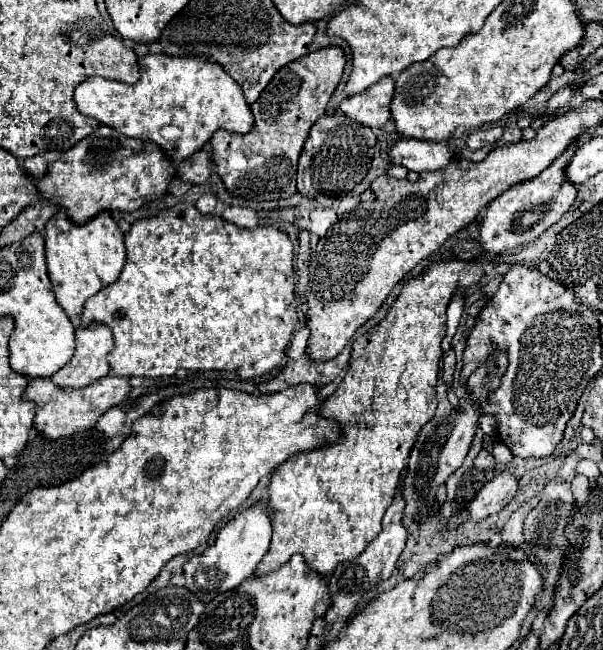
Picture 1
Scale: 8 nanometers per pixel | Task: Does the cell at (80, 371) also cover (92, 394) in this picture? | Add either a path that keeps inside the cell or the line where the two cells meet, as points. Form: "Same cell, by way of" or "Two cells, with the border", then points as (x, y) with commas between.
Two cells, with the border (51, 378), (53, 383), (59, 387), (80, 389), (81, 387), (93, 384), (97, 379), (105, 377), (105, 375), (112, 372)

